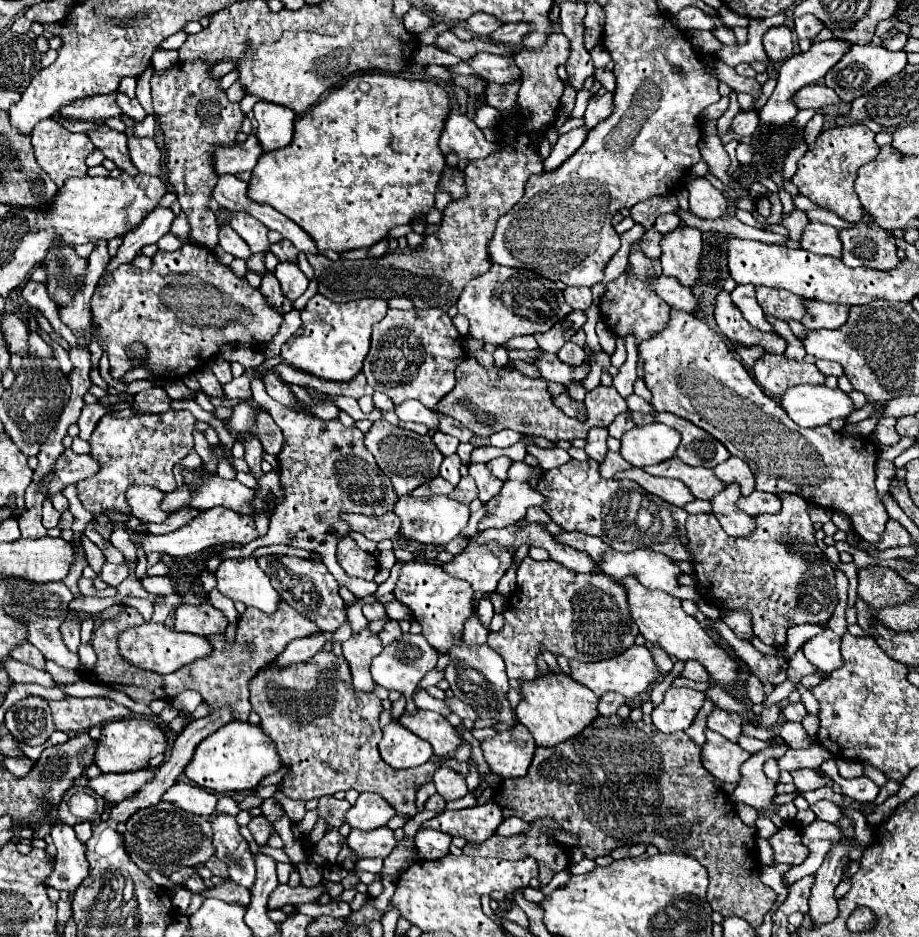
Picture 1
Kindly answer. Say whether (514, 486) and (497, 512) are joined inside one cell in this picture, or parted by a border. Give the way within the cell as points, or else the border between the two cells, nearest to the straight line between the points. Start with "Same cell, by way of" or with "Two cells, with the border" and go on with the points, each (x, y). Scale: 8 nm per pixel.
Same cell, by way of (514, 503)

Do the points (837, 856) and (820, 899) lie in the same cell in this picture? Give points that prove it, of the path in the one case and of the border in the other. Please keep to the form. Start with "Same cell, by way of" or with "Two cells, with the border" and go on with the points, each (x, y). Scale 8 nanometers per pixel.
Same cell, by way of (823, 890)

